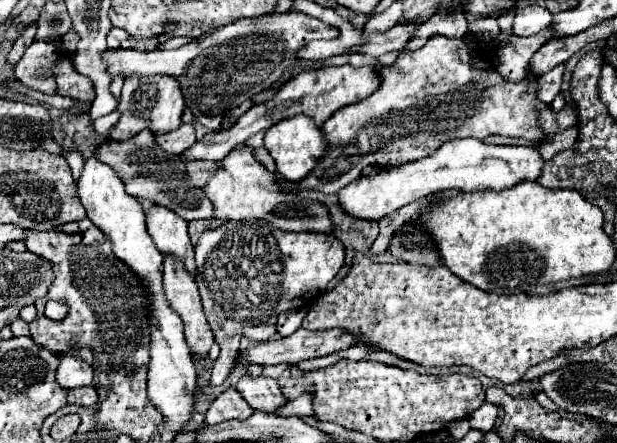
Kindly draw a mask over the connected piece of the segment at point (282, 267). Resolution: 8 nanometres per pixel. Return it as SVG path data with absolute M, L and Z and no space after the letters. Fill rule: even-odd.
M229 221L229 223L223 223L221 227L213 229L213 231L205 231L201 235L201 239L197 241L195 245L195 261L197 261L197 285L199 285L199 293L201 293L201 299L203 299L203 309L205 309L205 315L207 315L207 321L213 329L213 335L215 335L215 341L219 343L221 347L221 355L217 357L213 369L211 369L211 387L221 387L225 383L225 379L229 377L231 369L235 367L235 361L237 361L237 351L239 351L239 339L241 337L251 337L253 341L269 341L275 333L277 333L277 317L279 313L285 313L289 309L303 309L303 307L309 307L315 299L319 299L327 285L333 281L333 277L339 273L339 269L345 265L345 247L343 243L333 237L333 235L325 235L325 233L287 233L287 231L281 231L277 227L273 227L271 223L265 223L265 221L257 221L257 223L251 223L251 221ZM207 261L209 261L209 267L213 269L213 277L211 279L205 279L207 275Z

